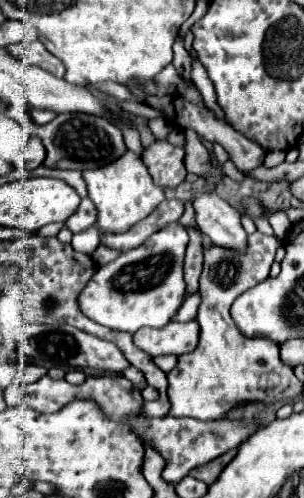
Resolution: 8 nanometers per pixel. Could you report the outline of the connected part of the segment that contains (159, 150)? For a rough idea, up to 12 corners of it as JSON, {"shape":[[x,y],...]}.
{"shape":[[165,140],[143,148],[155,184],[177,188],[187,174],[183,148]]}

